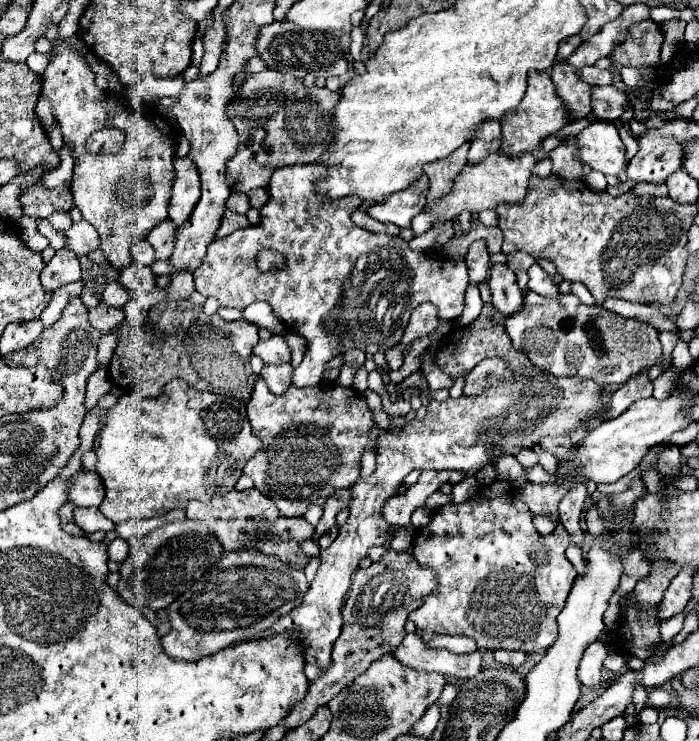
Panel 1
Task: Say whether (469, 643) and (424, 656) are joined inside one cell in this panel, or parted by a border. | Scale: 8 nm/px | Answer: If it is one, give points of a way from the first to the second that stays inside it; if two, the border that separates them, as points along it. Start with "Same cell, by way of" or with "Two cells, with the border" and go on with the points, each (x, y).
Two cells, with the border (427, 643), (427, 646), (431, 648), (445, 649), (460, 655), (470, 654), (479, 650)

